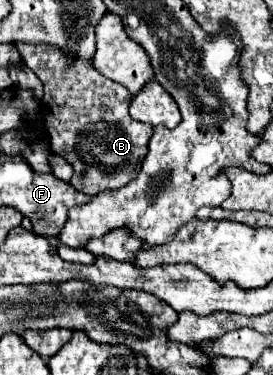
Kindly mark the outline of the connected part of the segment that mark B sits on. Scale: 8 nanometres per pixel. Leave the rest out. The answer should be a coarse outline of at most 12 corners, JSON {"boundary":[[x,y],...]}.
{"boundary":[[21,42],[54,152],[86,194],[134,180],[152,126],[132,94]]}

